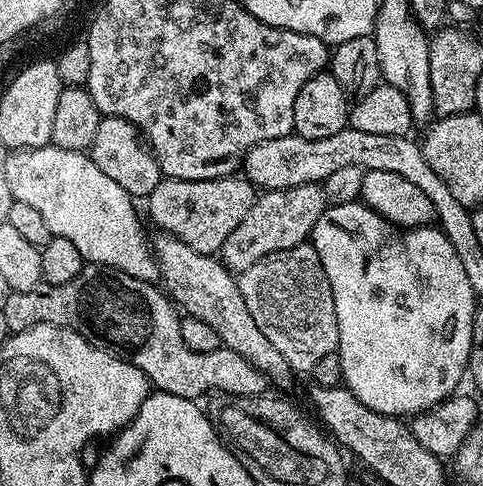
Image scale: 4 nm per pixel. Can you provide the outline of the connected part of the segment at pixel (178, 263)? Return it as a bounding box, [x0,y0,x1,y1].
[152,231,292,381]

